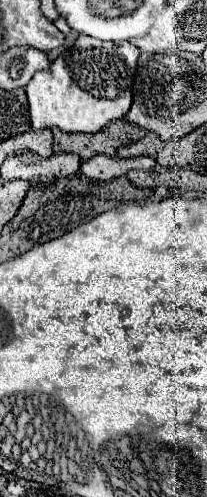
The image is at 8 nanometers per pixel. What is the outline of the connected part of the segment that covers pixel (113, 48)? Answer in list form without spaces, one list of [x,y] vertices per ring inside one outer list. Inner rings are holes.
[[[79,36],[77,42],[51,62],[49,70],[35,72],[25,86],[33,128],[59,128],[61,132],[99,132],[131,108],[131,90],[139,48],[131,42],[103,42]]]

